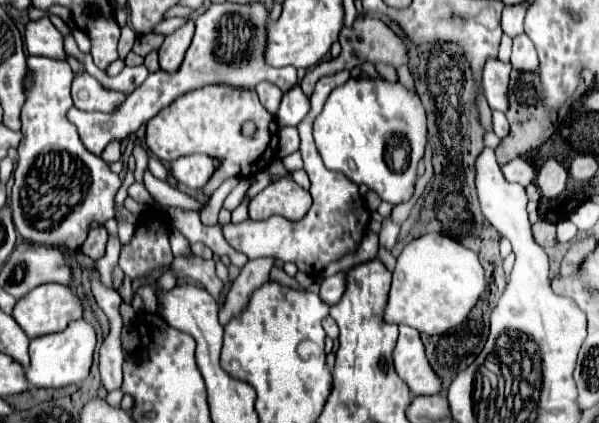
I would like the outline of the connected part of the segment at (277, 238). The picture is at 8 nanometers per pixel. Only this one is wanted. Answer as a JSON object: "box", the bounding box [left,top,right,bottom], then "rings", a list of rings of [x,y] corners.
{"box":[223,70,369,276],"rings":[[[341,70],[319,78],[315,92],[311,96],[311,110],[307,118],[303,118],[303,122],[297,126],[301,136],[301,154],[305,162],[305,172],[309,174],[311,180],[309,192],[313,196],[313,206],[309,208],[305,218],[299,222],[287,222],[287,218],[271,216],[267,220],[245,220],[239,224],[229,222],[223,226],[223,236],[229,242],[229,246],[243,252],[249,260],[273,256],[277,260],[297,264],[297,268],[309,276],[317,276],[329,262],[341,258],[347,252],[355,252],[357,244],[361,242],[369,222],[369,208],[359,196],[355,182],[351,182],[343,172],[325,168],[311,136],[311,122],[317,118],[319,110],[323,108],[323,102],[327,100],[333,88],[345,84],[347,80],[349,80],[349,70]]]}

